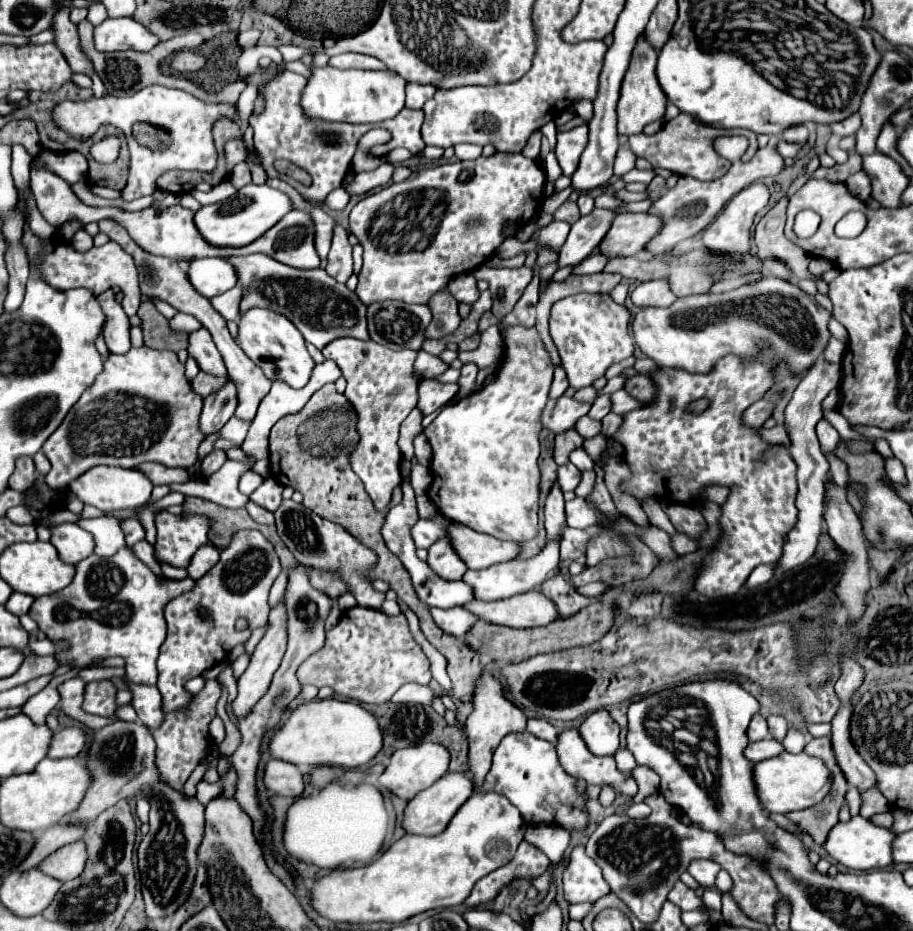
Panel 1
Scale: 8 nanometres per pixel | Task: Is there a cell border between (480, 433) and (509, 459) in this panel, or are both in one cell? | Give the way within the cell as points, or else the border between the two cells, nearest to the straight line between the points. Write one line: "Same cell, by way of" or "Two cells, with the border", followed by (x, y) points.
Same cell, by way of (508, 463)

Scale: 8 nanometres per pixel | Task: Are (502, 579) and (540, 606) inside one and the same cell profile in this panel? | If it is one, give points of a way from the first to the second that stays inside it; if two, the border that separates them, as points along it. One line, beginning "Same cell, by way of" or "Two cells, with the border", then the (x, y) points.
Two cells, with the border (474, 598), (486, 602), (498, 601), (514, 597), (518, 594), (528, 593), (529, 591), (534, 590)

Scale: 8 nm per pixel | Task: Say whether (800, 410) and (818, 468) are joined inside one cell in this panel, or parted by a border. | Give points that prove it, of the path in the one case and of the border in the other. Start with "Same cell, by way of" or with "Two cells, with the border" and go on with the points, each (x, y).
Same cell, by way of (820, 458)

